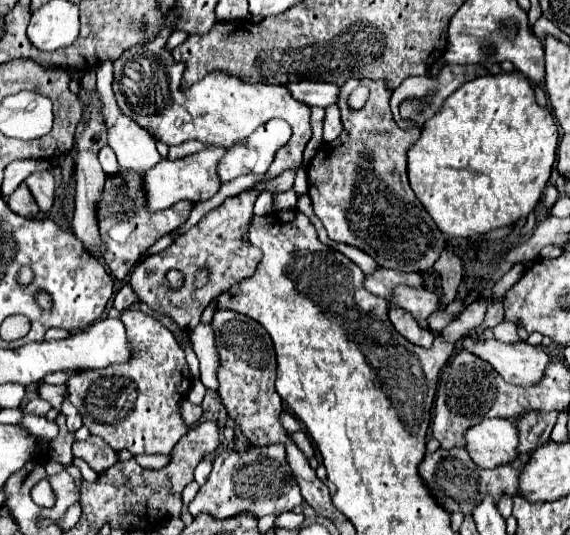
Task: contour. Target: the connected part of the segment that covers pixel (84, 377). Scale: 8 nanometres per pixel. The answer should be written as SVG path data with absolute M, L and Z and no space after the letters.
M126 310L122 322L134 346L138 346L138 354L126 366L72 374L66 382L68 398L78 408L92 436L102 438L116 452L128 450L132 456L168 454L190 430L180 416L180 404L188 396L192 374L178 340L162 322L142 310Z

